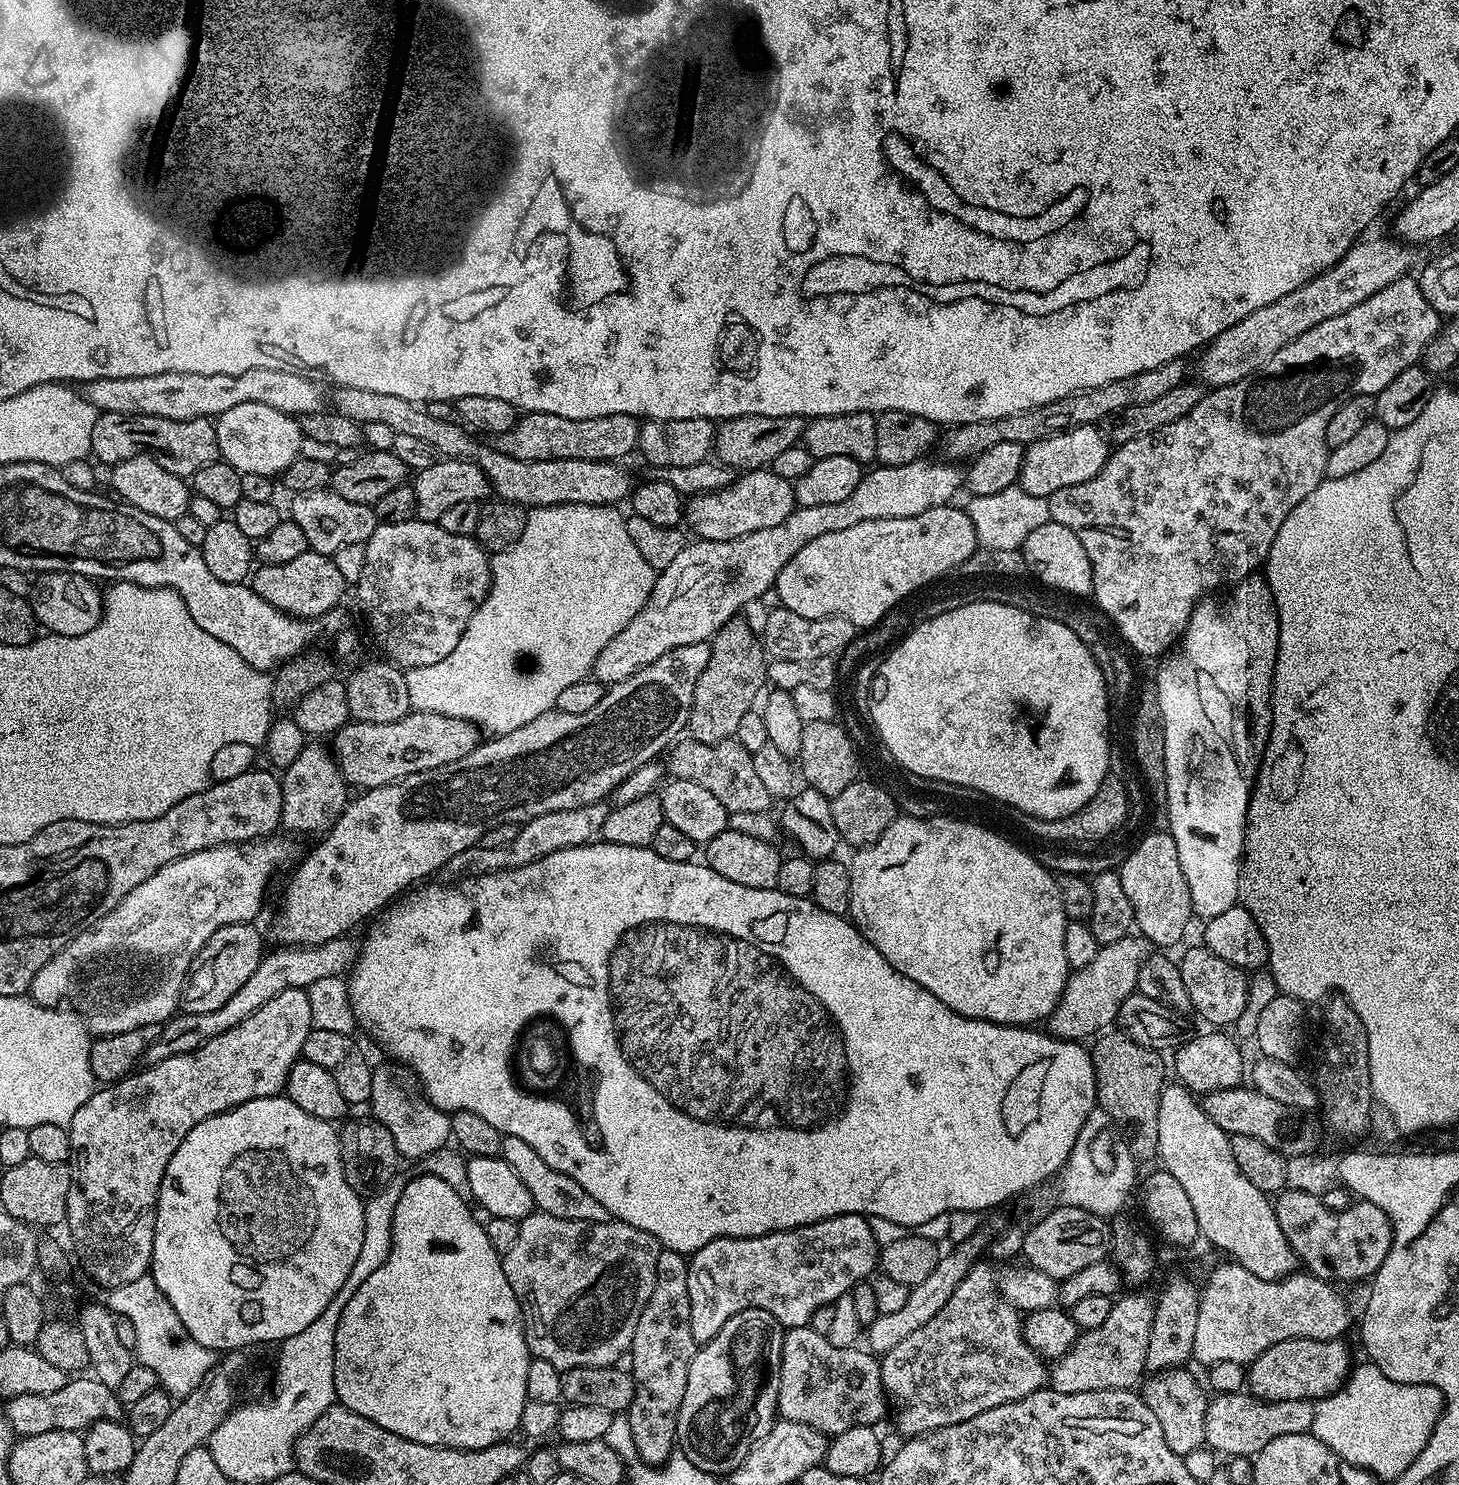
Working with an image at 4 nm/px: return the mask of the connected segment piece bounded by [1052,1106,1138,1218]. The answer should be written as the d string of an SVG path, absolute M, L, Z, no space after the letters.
M1099 1106L1093 1108L1090 1118L1086 1118L1086 1126L1082 1126L1082 1130L1074 1142L1074 1150L1070 1154L1068 1163L1060 1169L1055 1181L1057 1184L1052 1196L1056 1199L1057 1205L1066 1208L1081 1208L1095 1216L1112 1218L1119 1213L1116 1211L1127 1202L1132 1187L1134 1189L1137 1187L1136 1167L1138 1167L1138 1161L1127 1147L1120 1146L1115 1149L1112 1165L1108 1168L1099 1168L1094 1162L1092 1143L1099 1136L1105 1135L1109 1131L1108 1127L1110 1127L1110 1121L1106 1110L1102 1110Z

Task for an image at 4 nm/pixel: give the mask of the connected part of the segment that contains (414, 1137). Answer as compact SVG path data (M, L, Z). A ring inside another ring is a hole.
M375 1067L371 1076L371 1098L368 1103L371 1117L382 1122L394 1138L395 1148L403 1159L423 1160L431 1153L438 1152L449 1145L451 1139L451 1117L432 1105L416 1108L407 1094L398 1086L391 1074L384 1068Z

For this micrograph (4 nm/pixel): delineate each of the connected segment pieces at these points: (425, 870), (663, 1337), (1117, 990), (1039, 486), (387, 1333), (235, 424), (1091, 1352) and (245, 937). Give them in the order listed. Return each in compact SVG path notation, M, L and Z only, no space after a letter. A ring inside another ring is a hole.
M707 640L694 642L690 646L678 646L678 650L670 650L666 654L662 654L662 658L658 658L658 662L650 662L645 668L638 670L638 674L611 685L605 691L602 702L598 702L598 706L594 706L594 710L586 710L586 714L562 714L555 710L547 712L534 718L534 722L526 722L526 726L518 726L518 730L508 732L505 736L492 736L485 739L477 744L474 750L470 750L470 754L466 754L466 758L458 758L458 762L450 762L446 766L438 766L434 770L410 774L404 780L396 780L393 784L361 791L357 800L356 797L349 799L347 806L344 807L344 812L334 822L334 826L323 833L321 840L324 841L300 865L298 865L299 863L295 865L295 868L297 867L296 873L289 878L288 885L284 888L284 901L281 902L280 913L276 916L276 932L280 935L279 943L284 946L315 946L324 944L327 940L347 937L348 931L355 924L362 923L367 916L373 915L372 917L375 917L381 910L387 909L401 894L407 893L413 886L435 877L432 875L439 868L440 871L447 869L450 858L454 858L454 854L462 854L462 850L477 847L480 839L491 828L497 828L503 824L519 826L528 820L538 818L540 814L550 814L554 810L574 810L578 806L595 804L611 797L612 791L626 777L634 774L634 770L638 770L638 766L653 763L659 757L656 755L660 751L663 753L687 729L690 706L694 702L694 686L698 682L698 674L702 674L702 670L706 670L706 662L710 660L711 649L711 643Z
M666 1248L658 1254L654 1294L650 1294L650 1302L646 1302L642 1318L638 1318L630 1349L634 1402L630 1402L626 1415L634 1450L638 1450L646 1464L664 1465L677 1447L676 1427L682 1394L686 1394L690 1362L697 1351L696 1339L690 1331L688 1260L685 1253Z
M1129 934L1118 942L1101 944L1090 966L1077 968L1069 975L1058 1006L1046 1021L1047 1031L1060 1040L1088 1042L1088 1039L1091 1041L1111 1029L1117 1023L1122 1002L1136 992L1138 970L1148 955L1150 945L1139 934Z
M1087 424L1072 428L1069 432L1060 432L1025 447L1018 485L1028 494L1050 497L1054 490L1078 486L1078 482L1094 478L1094 474L1098 474L1098 470L1102 470L1108 461L1109 453L1110 445L1099 427Z
M431 1174L419 1175L401 1187L392 1215L392 1249L386 1262L382 1262L382 1266L378 1266L378 1270L374 1270L374 1274L370 1274L370 1278L358 1286L358 1290L354 1290L354 1298L346 1302L342 1318L338 1318L338 1330L334 1334L336 1398L345 1408L354 1410L354 1414L362 1414L362 1418L378 1422L382 1430L390 1430L410 1442L437 1444L440 1448L485 1448L507 1441L511 1437L508 1435L519 1429L524 1404L529 1400L526 1394L526 1370L530 1353L526 1346L524 1315L514 1290L510 1290L510 1282L506 1282L501 1253L490 1246L484 1224L476 1221L477 1213L470 1207L469 1201L463 1195L459 1196L461 1193L457 1188L442 1182L442 1178Z
M242 402L242 406L234 406L215 417L214 423L220 459L239 472L276 478L301 455L299 419L287 416L282 410L274 410L274 406L266 406L262 402Z
M1143 1291L1133 1292L1136 1292L1133 1296L1121 1295L1102 1326L1080 1332L1072 1349L1056 1359L1047 1378L1051 1388L1062 1394L1082 1394L1094 1390L1132 1390L1141 1383L1146 1372L1146 1346L1150 1346L1154 1300L1151 1295L1143 1296L1140 1293Z
M252 922L231 924L210 934L206 946L202 946L184 979L178 1005L181 1013L206 1014L210 1010L218 1010L218 1006L226 1006L231 995L250 978L250 974L254 974L258 962L266 955L264 940L256 926Z

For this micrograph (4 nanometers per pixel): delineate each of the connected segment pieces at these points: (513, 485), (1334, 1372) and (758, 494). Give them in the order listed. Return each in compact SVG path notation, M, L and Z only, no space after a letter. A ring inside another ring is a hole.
M354 386L337 387L330 400L335 411L342 413L358 425L383 422L396 434L410 434L422 438L436 448L444 458L475 460L476 465L488 475L491 491L501 500L512 504L522 504L529 509L559 504L611 504L619 505L619 500L627 501L634 491L630 472L616 462L606 460L547 460L546 462L522 462L502 454L495 446L479 448L477 437L463 423L451 424L444 418L434 418L427 407L417 401L398 398L395 394L378 394L374 390L354 390Z
M1343 1339L1338 1340L1287 1340L1267 1348L1257 1360L1246 1368L1246 1388L1259 1400L1286 1402L1287 1400L1318 1401L1334 1394L1344 1385L1354 1367Z
M756 468L753 472L737 475L728 488L693 495L686 504L686 524L692 527L691 535L702 540L742 538L746 534L754 534L754 530L770 530L770 526L786 522L786 518L790 518L790 514L797 506L793 481L778 478L778 474L774 474L768 468Z

